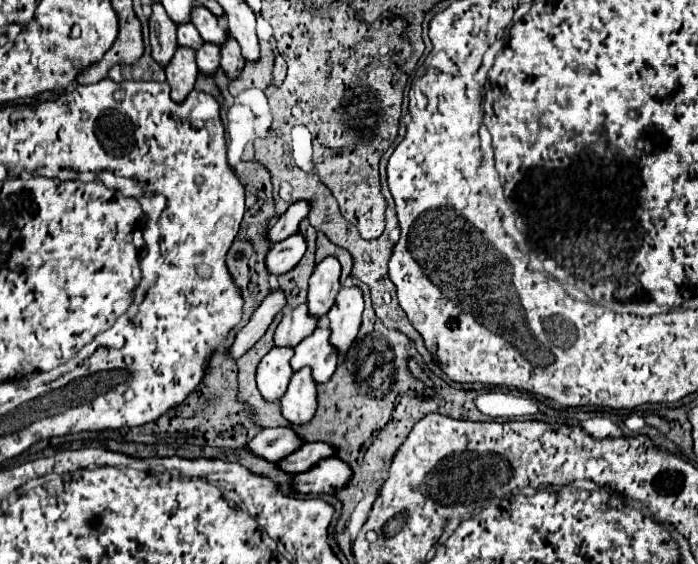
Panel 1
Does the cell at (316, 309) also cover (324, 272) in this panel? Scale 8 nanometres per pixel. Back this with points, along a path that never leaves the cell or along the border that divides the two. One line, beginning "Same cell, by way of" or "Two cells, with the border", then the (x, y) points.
Same cell, by way of (314, 304)

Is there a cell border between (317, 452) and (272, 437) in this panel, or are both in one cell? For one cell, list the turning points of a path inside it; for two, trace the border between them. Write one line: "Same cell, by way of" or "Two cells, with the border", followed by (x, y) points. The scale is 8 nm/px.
Two cells, with the border (277, 463), (279, 460), (282, 460), (283, 458), (290, 456), (299, 448), (302, 448), (304, 443)

